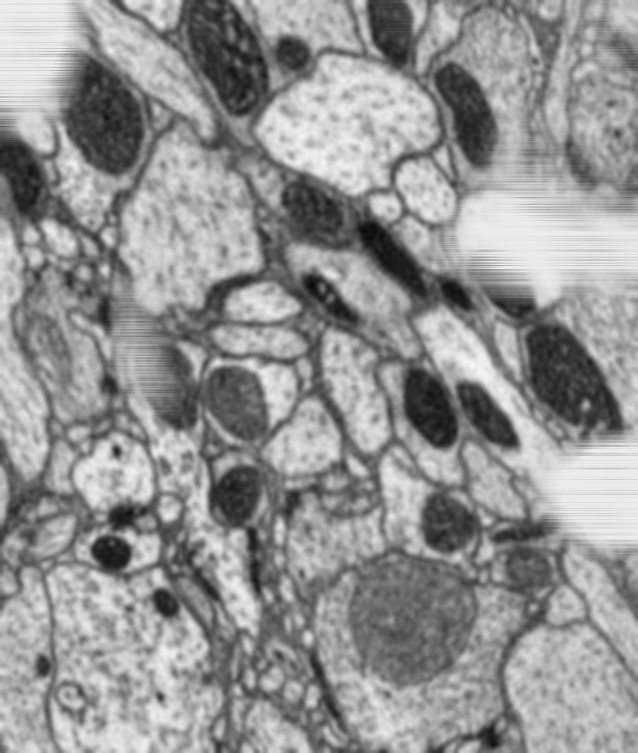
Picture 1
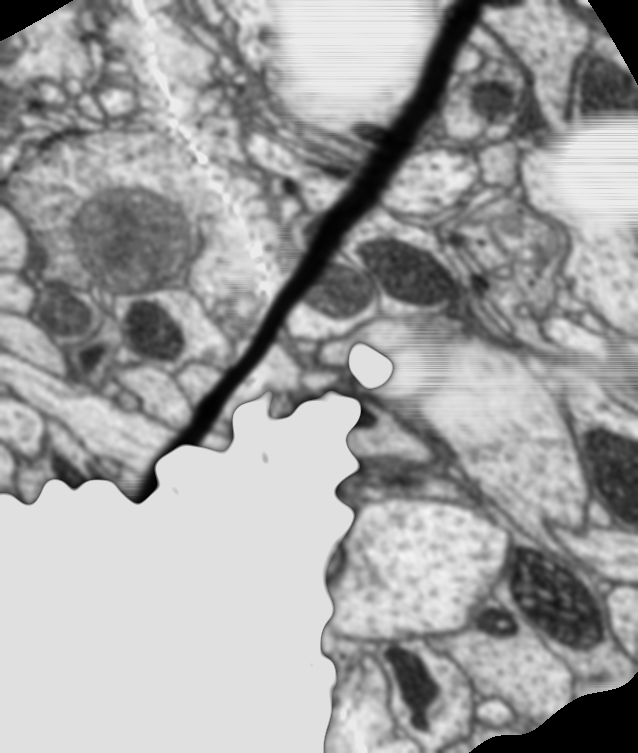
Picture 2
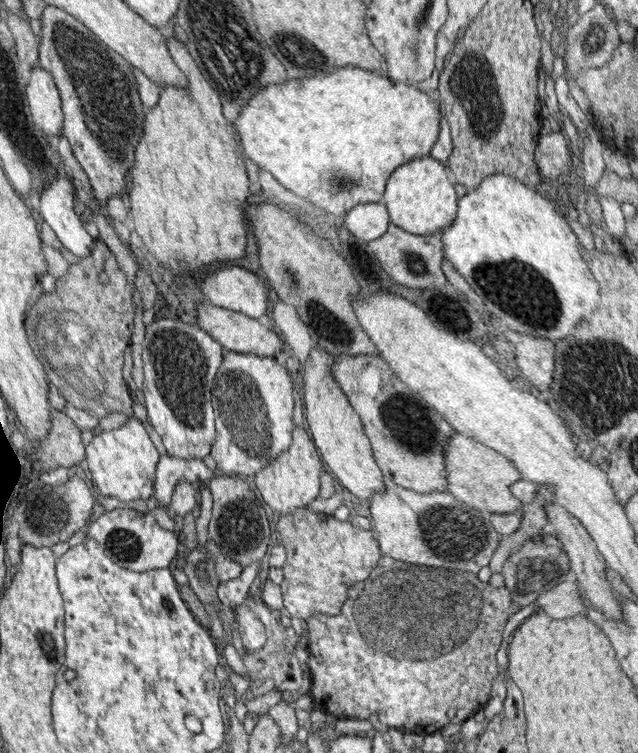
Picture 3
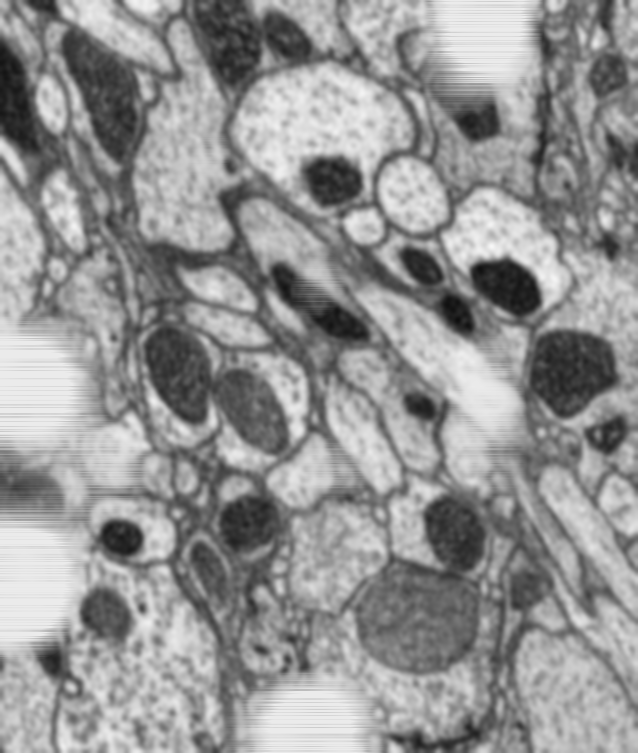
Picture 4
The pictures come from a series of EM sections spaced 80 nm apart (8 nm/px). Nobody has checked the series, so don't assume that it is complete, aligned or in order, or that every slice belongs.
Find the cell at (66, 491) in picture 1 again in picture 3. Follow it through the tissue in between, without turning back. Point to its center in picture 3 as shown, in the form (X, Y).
(65, 447)

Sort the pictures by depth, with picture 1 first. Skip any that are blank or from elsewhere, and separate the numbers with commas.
1, 2, 3, 4

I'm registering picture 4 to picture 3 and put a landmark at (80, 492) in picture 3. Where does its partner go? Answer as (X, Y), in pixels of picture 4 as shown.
(64, 482)

